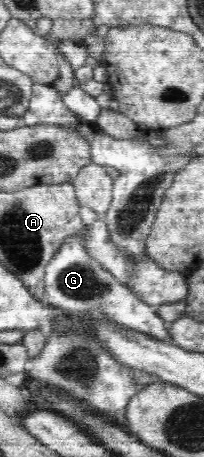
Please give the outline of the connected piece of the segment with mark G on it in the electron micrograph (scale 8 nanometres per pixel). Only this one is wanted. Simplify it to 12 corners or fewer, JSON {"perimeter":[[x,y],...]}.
{"perimeter":[[85,226],[47,263],[45,305],[173,342],[170,324],[87,254]]}

